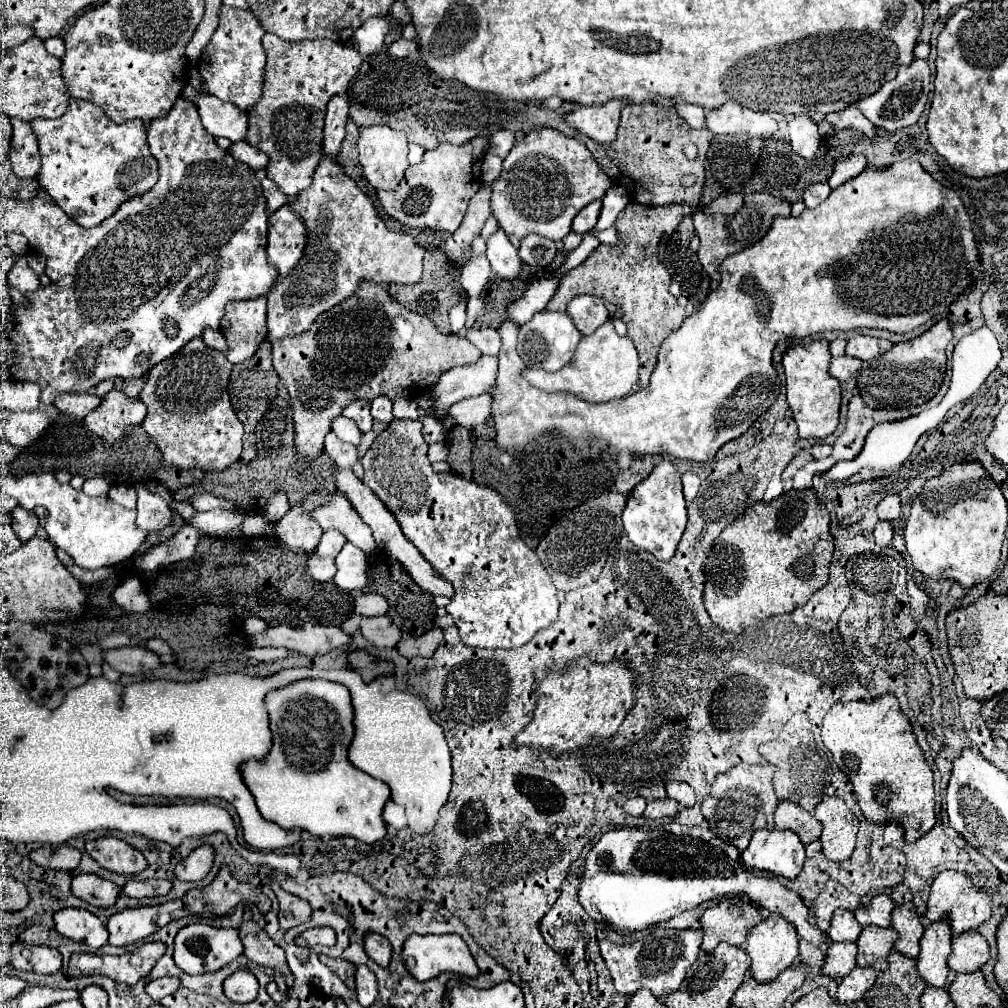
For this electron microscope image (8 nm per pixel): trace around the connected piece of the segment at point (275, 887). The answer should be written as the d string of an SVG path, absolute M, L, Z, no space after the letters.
M272 883L272 891L280 901L280 931L288 931L300 923L306 923L312 917L312 907L304 899L290 895L278 883Z

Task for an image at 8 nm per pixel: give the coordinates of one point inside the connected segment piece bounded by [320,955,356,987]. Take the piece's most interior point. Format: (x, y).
(345, 970)

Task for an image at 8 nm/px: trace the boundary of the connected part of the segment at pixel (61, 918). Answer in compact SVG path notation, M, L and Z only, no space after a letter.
M60 909L54 915L56 931L72 941L86 943L94 949L108 945L106 925L86 909Z

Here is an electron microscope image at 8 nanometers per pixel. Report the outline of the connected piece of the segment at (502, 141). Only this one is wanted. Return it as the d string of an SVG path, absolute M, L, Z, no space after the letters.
M502 129L500 133L492 135L492 139L488 143L488 151L496 153L496 155L500 155L504 159L508 155L508 151L512 149L512 145L514 145L514 133L508 131L508 129Z

